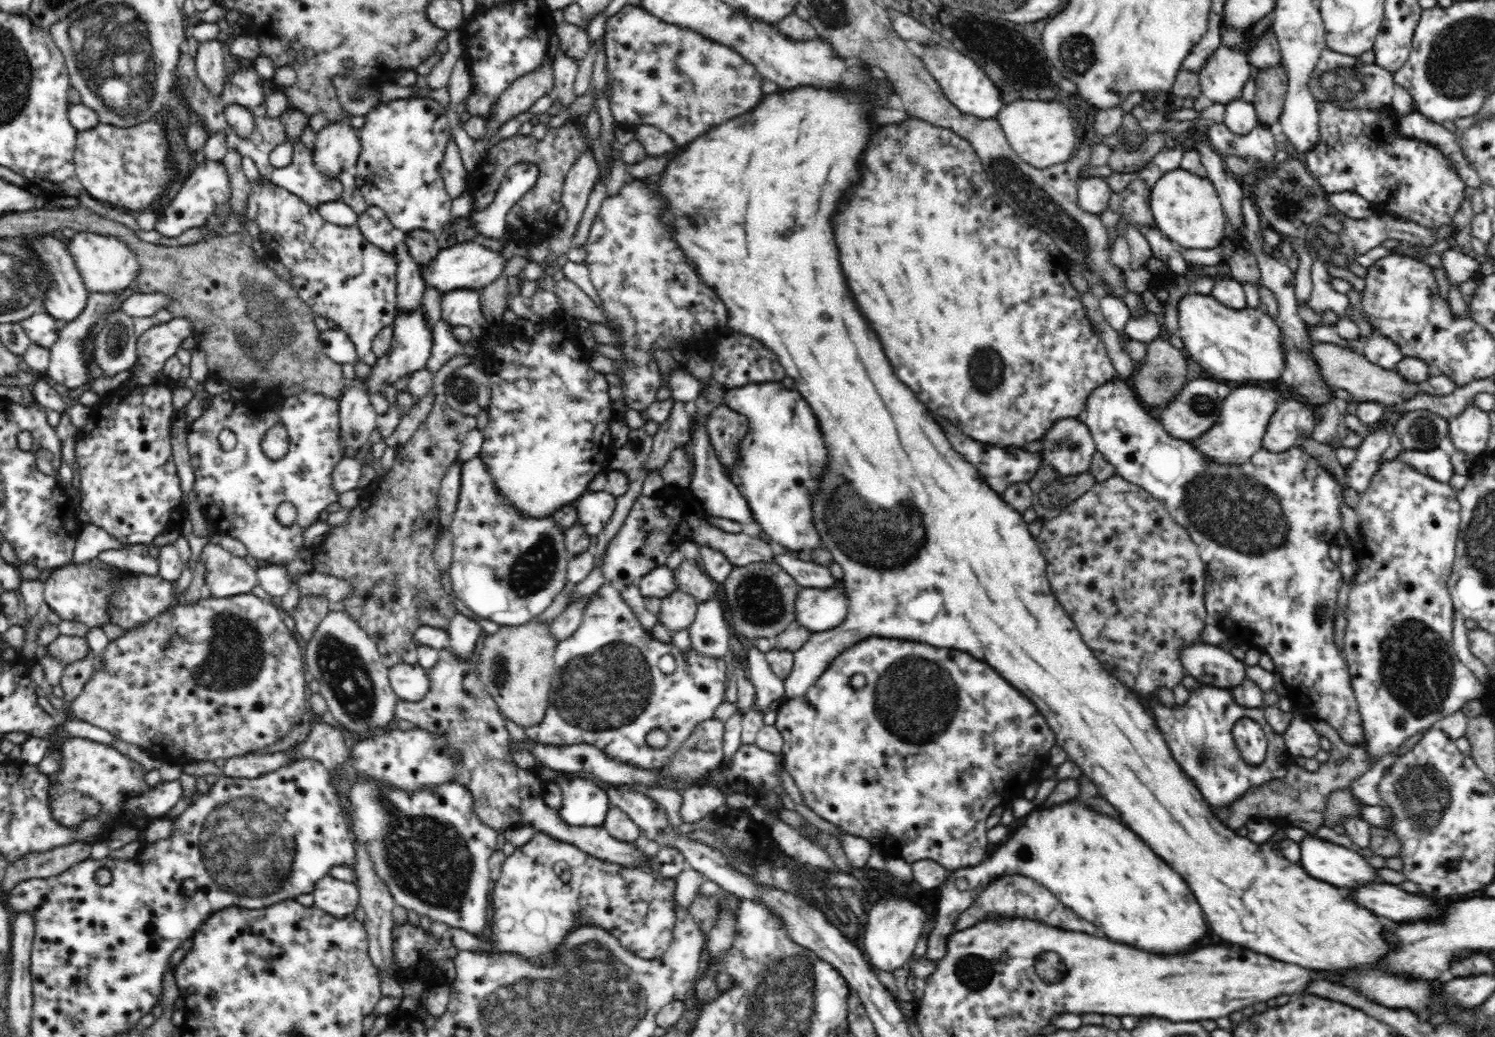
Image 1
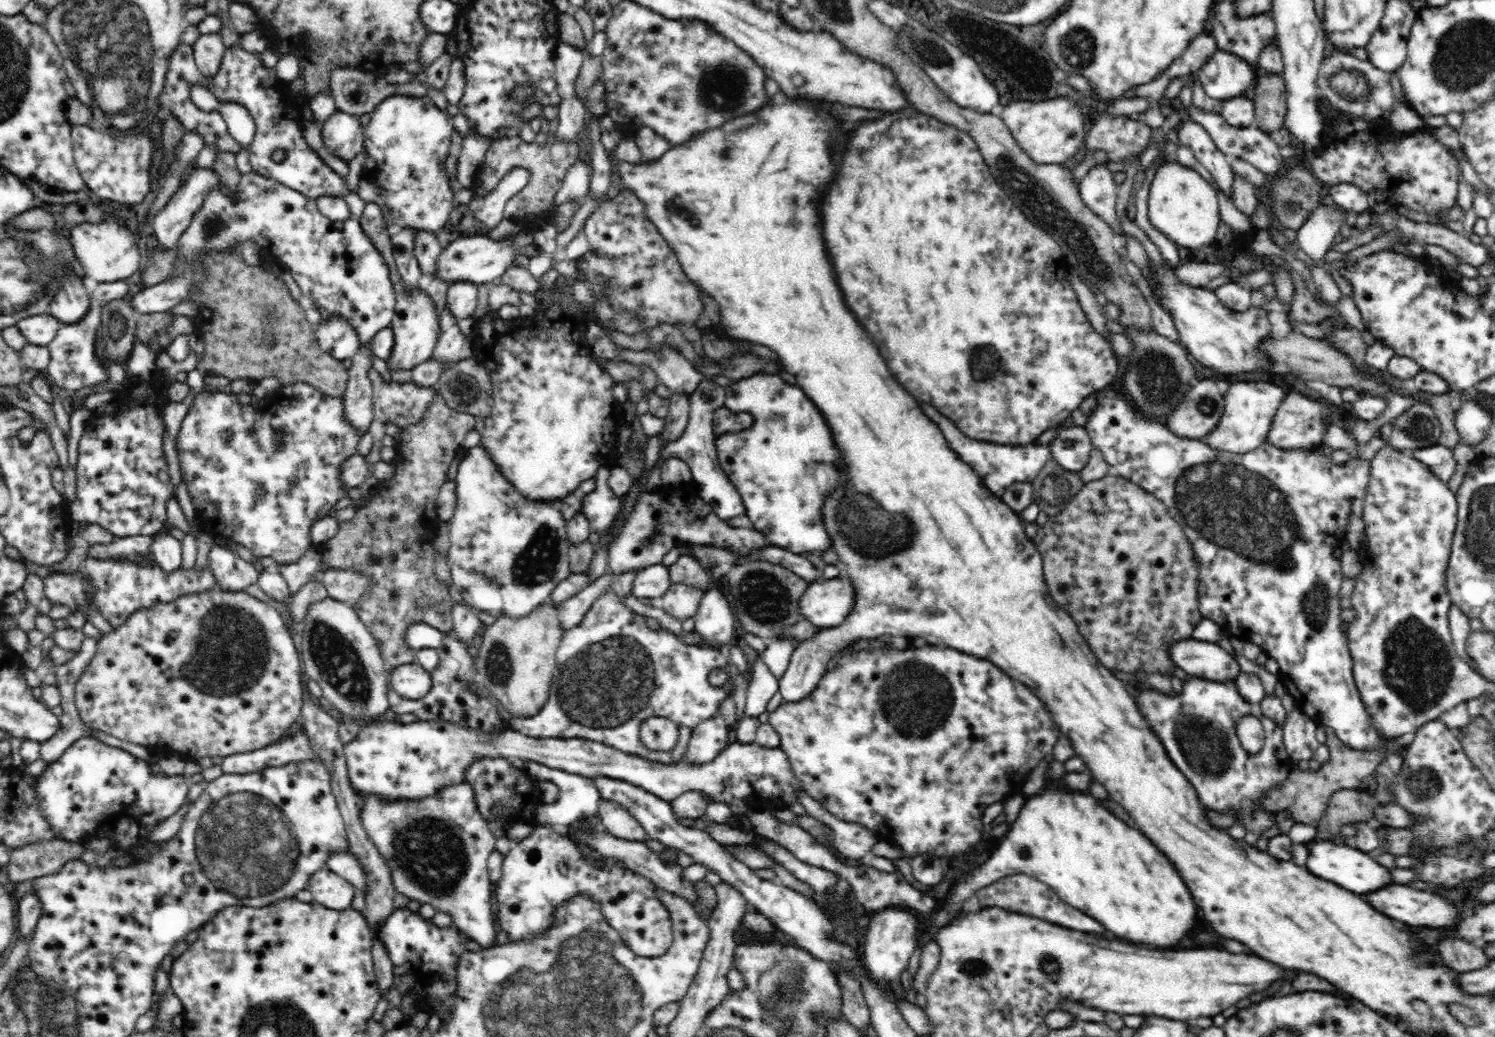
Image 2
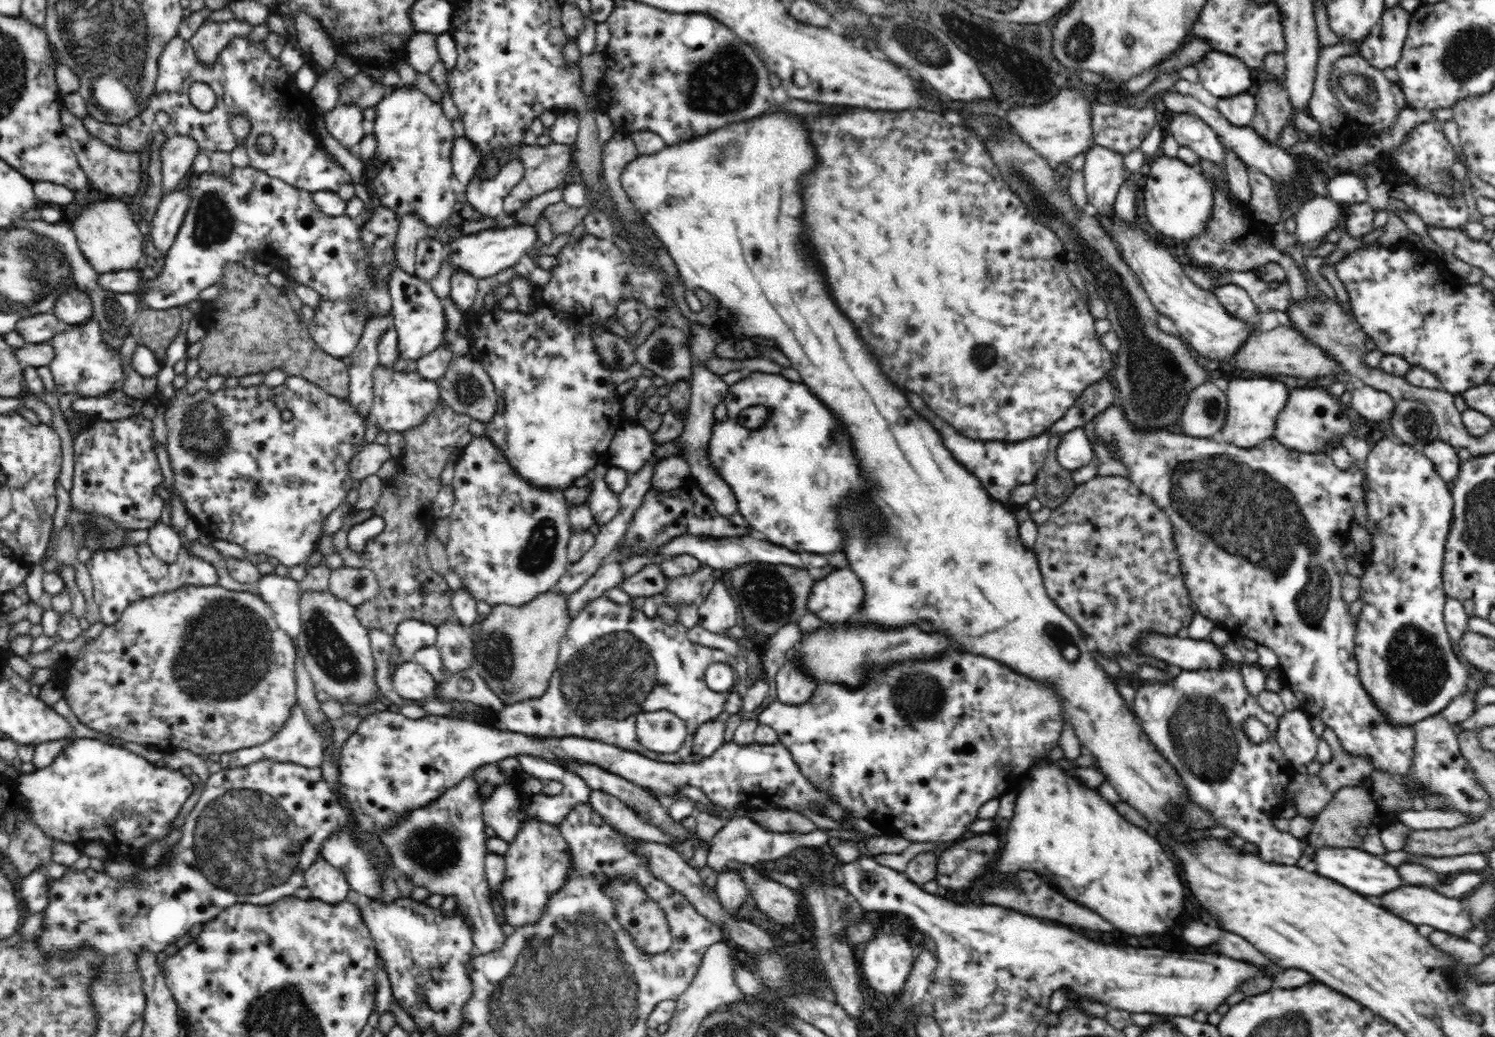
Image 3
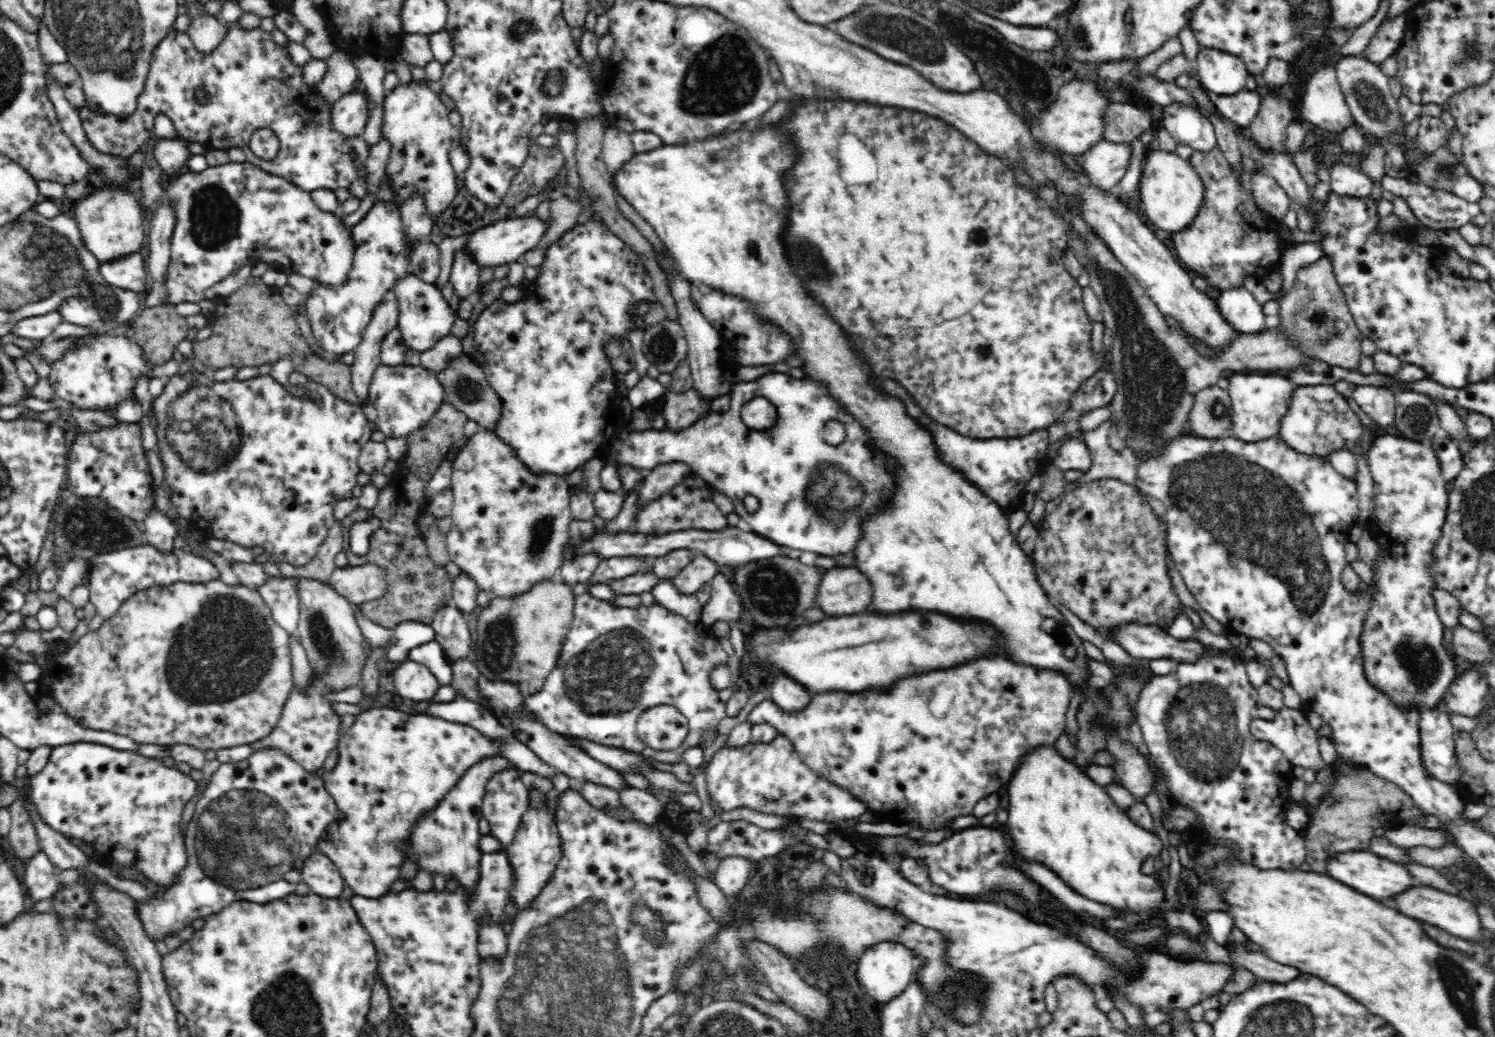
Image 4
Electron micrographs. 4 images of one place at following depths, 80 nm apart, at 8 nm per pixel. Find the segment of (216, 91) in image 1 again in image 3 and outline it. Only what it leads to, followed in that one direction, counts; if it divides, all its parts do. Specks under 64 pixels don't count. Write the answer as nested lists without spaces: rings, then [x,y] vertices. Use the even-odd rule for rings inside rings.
[[[234,18],[226,22],[208,22],[206,19],[189,41],[197,59],[206,66],[212,66],[234,36],[247,37],[253,27]]]

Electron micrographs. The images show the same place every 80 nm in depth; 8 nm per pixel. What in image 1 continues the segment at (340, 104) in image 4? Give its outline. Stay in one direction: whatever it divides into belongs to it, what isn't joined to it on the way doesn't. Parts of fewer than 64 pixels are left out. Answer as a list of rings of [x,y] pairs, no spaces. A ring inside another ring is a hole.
[[[348,117],[340,122],[332,122],[317,132],[317,139],[312,150],[312,159],[316,163],[316,169],[320,170],[322,175],[339,179],[339,175],[346,170],[354,171],[361,150],[359,134],[348,124]]]

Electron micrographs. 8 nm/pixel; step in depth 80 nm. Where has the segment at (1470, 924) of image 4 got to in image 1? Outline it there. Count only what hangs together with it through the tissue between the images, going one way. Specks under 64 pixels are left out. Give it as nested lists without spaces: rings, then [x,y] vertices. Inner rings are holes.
[[[1366,884],[1354,888],[1352,898],[1370,912],[1396,922],[1416,922],[1442,914],[1442,910],[1430,898],[1408,894],[1402,888],[1390,884]]]

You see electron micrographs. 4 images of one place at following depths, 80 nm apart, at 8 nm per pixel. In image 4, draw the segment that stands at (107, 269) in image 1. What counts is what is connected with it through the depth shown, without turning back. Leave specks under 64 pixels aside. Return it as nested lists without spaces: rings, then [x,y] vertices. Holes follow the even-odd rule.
[[[106,186],[74,205],[75,220],[80,229],[85,247],[98,259],[104,262],[120,260],[126,254],[140,250],[146,244],[148,217],[140,203],[140,194],[128,192],[132,188]]]

